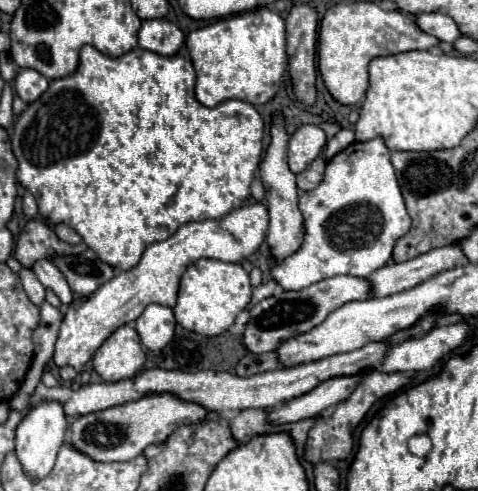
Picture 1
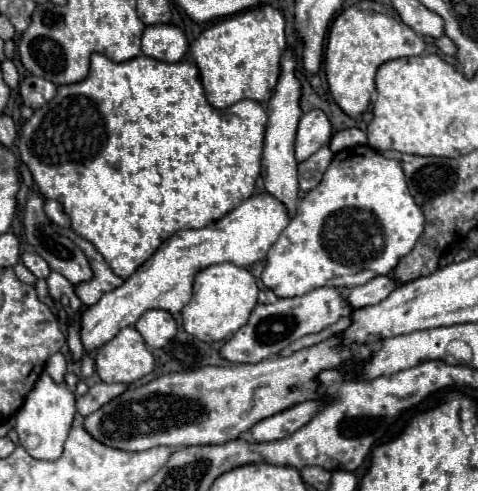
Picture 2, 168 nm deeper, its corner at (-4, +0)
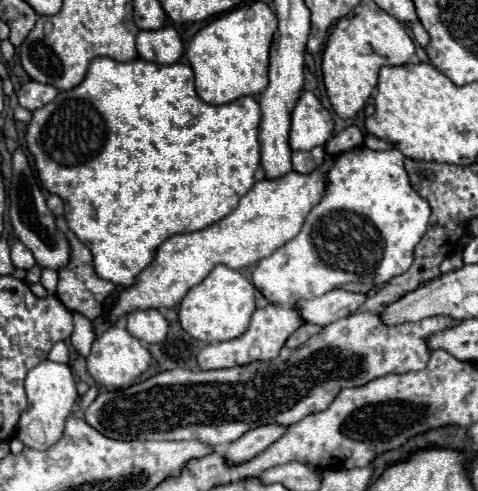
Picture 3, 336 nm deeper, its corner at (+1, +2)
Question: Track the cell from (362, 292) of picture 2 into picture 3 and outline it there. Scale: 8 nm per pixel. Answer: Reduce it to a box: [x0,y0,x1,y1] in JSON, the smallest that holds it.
[295,288,367,326]

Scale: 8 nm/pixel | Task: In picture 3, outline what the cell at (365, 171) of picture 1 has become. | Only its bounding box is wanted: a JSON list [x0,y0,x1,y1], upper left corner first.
[253,146,431,306]

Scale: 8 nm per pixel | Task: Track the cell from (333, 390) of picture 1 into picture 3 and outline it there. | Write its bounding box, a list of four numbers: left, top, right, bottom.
[227,424,287,464]

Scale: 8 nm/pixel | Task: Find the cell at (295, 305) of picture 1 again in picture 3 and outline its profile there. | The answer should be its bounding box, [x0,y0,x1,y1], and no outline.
[197,304,307,370]

